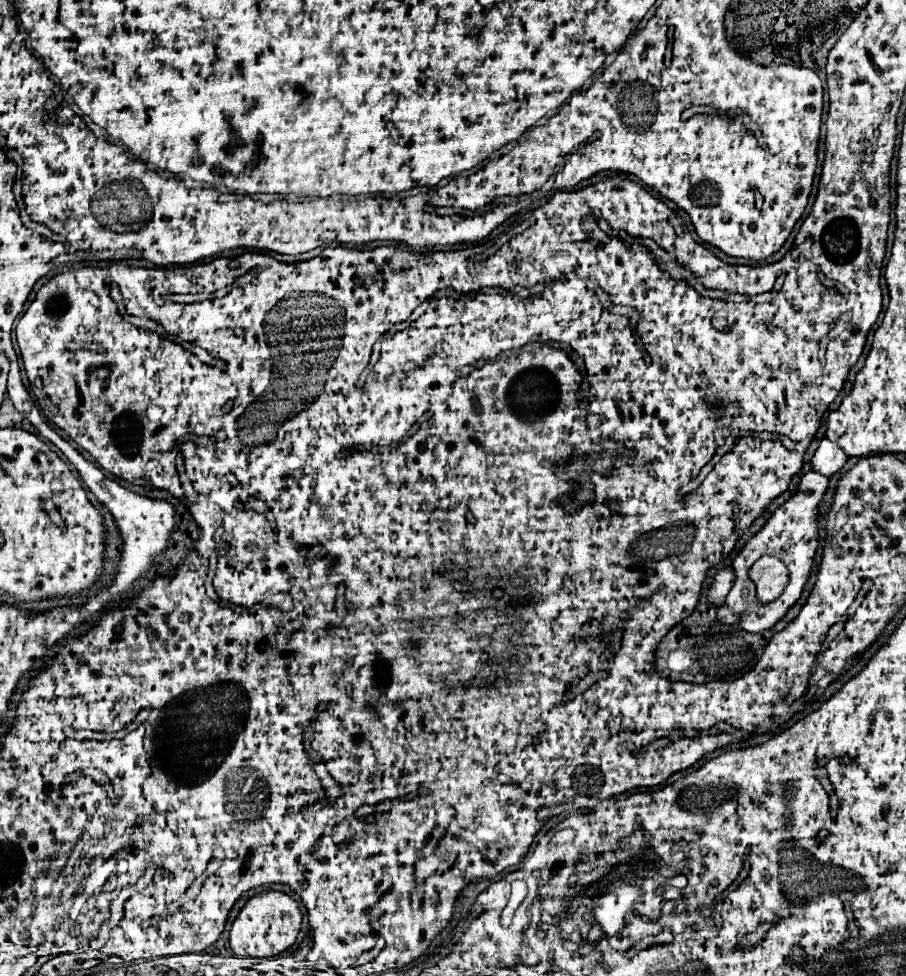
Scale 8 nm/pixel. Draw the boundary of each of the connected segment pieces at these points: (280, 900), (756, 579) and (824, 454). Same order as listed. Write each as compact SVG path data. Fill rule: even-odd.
M266 890L250 898L246 906L240 910L230 930L230 948L236 956L256 956L256 958L278 956L296 942L300 928L302 928L302 912L298 902L284 892Z
M762 556L750 570L760 604L774 602L788 584L788 568L776 556Z
M824 438L812 458L812 468L824 476L834 476L836 472L840 472L844 468L844 464L848 462L848 454L834 442L830 442L828 438Z

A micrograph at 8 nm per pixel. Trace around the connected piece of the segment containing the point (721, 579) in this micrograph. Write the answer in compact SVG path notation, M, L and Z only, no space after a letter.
M731 566L724 567L724 570L720 570L716 576L714 576L714 582L708 590L708 598L716 604L716 606L722 606L724 604L724 598L730 590L734 582L734 570Z

